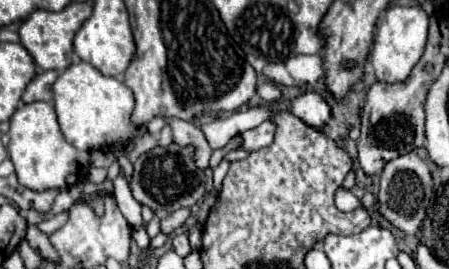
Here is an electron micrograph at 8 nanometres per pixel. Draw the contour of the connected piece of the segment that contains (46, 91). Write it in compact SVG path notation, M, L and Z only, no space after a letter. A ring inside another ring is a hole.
M53 70L38 74L38 76L28 84L28 88L26 88L24 96L22 96L22 102L24 102L24 104L38 102L38 100L52 102L52 85L56 81L57 77L57 72Z

